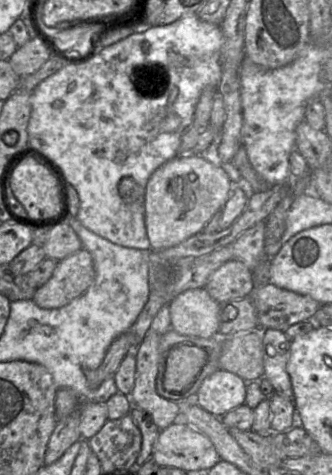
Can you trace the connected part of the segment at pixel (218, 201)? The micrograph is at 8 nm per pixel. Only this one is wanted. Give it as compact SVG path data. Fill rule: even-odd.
M197 154L179 155L160 166L146 186L145 225L151 251L174 247L203 231L225 204L233 184L222 166Z

